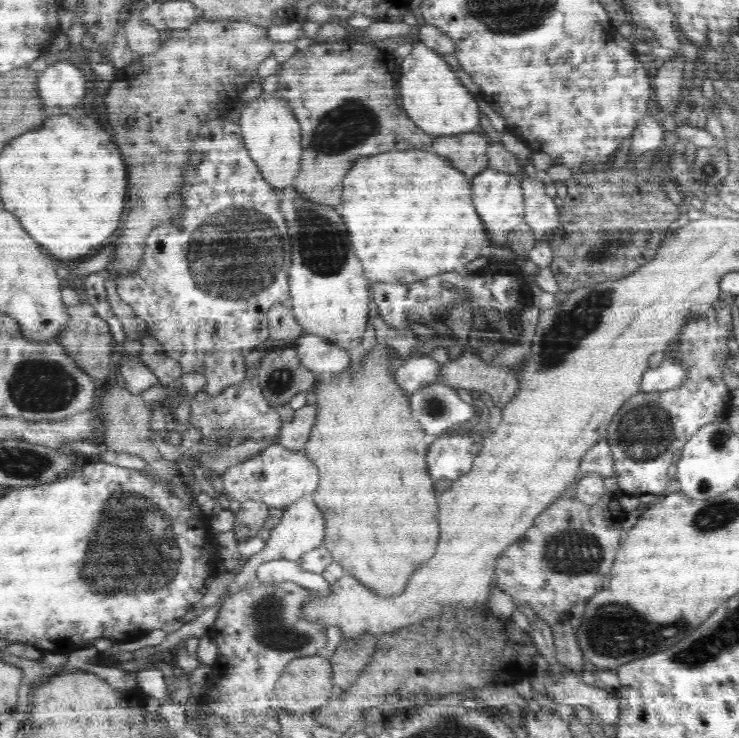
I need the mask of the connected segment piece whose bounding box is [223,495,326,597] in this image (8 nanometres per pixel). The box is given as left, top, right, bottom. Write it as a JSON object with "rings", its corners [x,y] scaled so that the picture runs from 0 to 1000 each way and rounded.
{"rings":[[[411,671],[394,684],[386,686],[379,707],[365,718],[365,728],[361,732],[359,741],[349,749],[333,757],[326,772],[321,772],[317,778],[314,791],[310,794],[302,809],[317,805],[325,798],[329,798],[336,789],[341,789],[348,780],[348,772],[352,764],[360,760],[387,757],[403,759],[410,751],[418,745],[430,743],[437,737],[441,726],[441,711],[436,692],[428,686],[422,672]]]}

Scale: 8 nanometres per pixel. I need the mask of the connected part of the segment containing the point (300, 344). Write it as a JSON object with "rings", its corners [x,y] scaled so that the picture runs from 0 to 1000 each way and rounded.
{"rings":[[[422,453],[405,457],[396,466],[409,497],[422,503],[432,512],[463,505],[476,496],[474,478],[440,459]]]}

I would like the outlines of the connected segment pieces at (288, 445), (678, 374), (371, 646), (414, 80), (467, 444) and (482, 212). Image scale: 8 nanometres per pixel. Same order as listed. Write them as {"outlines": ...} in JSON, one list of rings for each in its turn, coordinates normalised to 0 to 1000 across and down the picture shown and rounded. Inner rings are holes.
{"outlines":[[[[411,549],[401,554],[394,572],[383,573],[375,591],[375,602],[379,606],[395,611],[413,608],[414,599],[419,595],[422,577],[428,569],[428,549]]],[[[907,478],[899,482],[893,496],[871,504],[866,524],[874,531],[903,530],[919,524],[924,518],[928,518],[928,503]]],[[[493,858],[486,866],[461,866],[447,892],[451,927],[471,935],[503,894],[512,866],[501,858]]],[[[571,57],[559,60],[555,73],[541,88],[539,121],[547,149],[576,182],[606,186],[637,180],[650,165],[644,129],[622,112],[616,96],[593,70]]],[[[648,577],[585,592],[576,626],[587,653],[595,649],[616,652],[631,642],[639,634],[644,617],[654,608],[658,593],[652,588],[652,577]]],[[[659,226],[639,244],[639,271],[650,298],[655,302],[656,314],[664,328],[683,331],[694,312],[710,301],[710,279],[704,237],[694,237]]]]}

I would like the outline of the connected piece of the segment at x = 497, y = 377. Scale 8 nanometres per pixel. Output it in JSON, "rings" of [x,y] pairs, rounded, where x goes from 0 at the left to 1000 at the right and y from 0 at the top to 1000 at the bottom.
{"rings":[[[629,473],[624,482],[613,484],[608,491],[598,495],[593,516],[595,519],[618,527],[627,533],[633,528],[645,528],[663,534],[666,549],[679,556],[698,534],[702,524],[702,503],[700,499],[683,499],[679,496],[664,496],[652,489],[639,474]]]}

